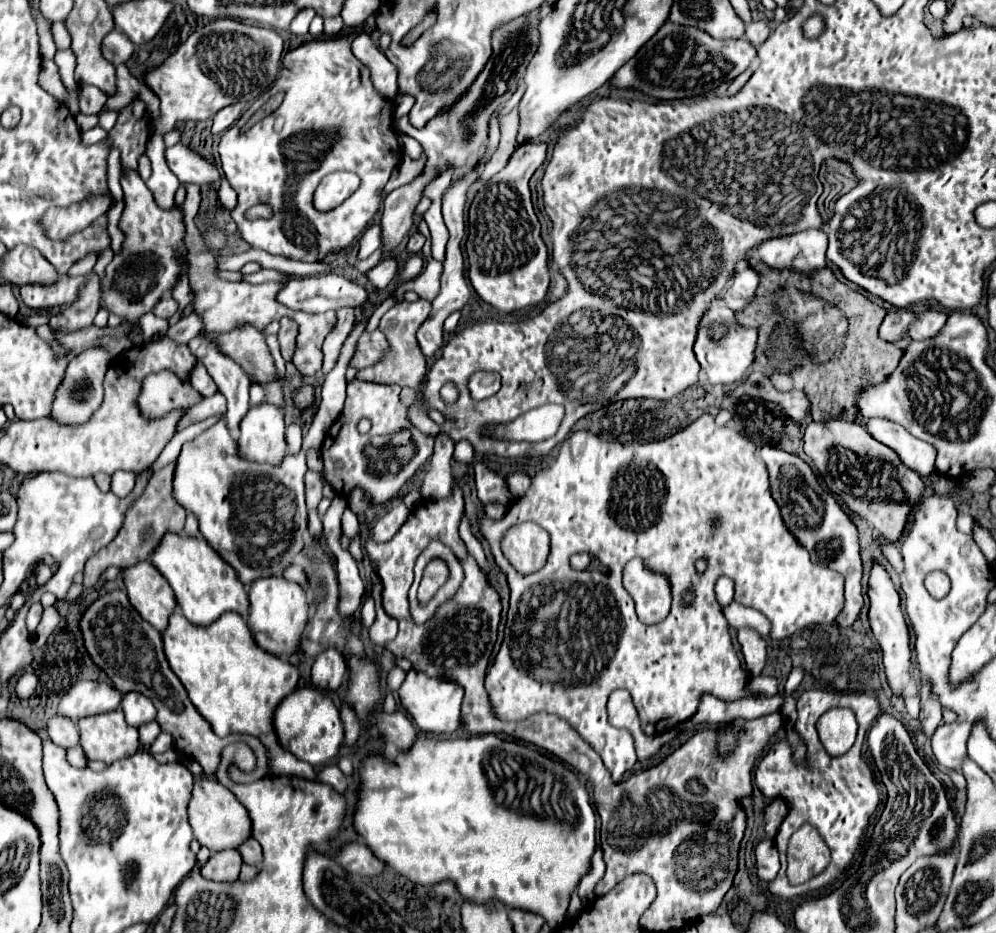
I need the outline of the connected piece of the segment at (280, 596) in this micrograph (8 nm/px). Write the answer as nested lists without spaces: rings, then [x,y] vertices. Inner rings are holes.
[[[259,578],[249,588],[249,618],[247,626],[255,638],[255,642],[275,656],[291,656],[301,650],[301,640],[309,622],[309,604],[305,598],[305,590],[283,578]]]

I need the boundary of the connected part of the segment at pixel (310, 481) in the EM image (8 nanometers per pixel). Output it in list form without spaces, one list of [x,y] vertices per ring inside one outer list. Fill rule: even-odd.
[[[307,472],[305,474],[305,496],[307,496],[307,506],[313,510],[313,508],[317,508],[317,504],[319,504],[319,500],[323,498],[321,496],[321,488],[323,488],[323,484],[321,484],[321,478],[319,478],[319,474],[315,474],[315,472]]]

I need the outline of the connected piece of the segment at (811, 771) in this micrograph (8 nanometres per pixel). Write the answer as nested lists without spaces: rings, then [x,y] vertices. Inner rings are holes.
[[[807,690],[799,696],[796,707],[797,720],[794,729],[799,732],[799,736],[803,738],[803,742],[807,746],[809,764],[805,768],[797,766],[791,758],[791,750],[787,750],[787,744],[773,744],[773,748],[763,756],[763,760],[759,762],[759,766],[755,770],[755,782],[757,782],[757,788],[763,792],[763,796],[767,796],[767,798],[777,796],[779,798],[779,794],[781,794],[791,804],[791,810],[785,816],[785,820],[783,820],[783,824],[775,836],[775,846],[777,846],[779,856],[781,856],[781,870],[779,870],[777,878],[773,882],[769,882],[769,892],[773,892],[775,896],[781,896],[781,898],[803,896],[807,892],[813,892],[813,890],[819,890],[819,888],[831,884],[841,874],[841,870],[853,860],[853,854],[859,848],[859,842],[861,842],[863,832],[869,824],[869,818],[875,814],[875,810],[881,802],[879,790],[873,782],[873,774],[871,774],[869,766],[865,764],[865,760],[861,758],[861,746],[865,742],[865,736],[867,736],[869,728],[873,726],[875,718],[879,716],[877,698],[856,692],[839,694],[839,692],[825,692],[825,690]],[[833,706],[851,708],[857,716],[857,722],[859,722],[857,742],[853,744],[853,748],[847,754],[843,754],[839,758],[833,758],[823,750],[816,729],[817,718]],[[803,822],[809,822],[811,826],[815,826],[819,830],[819,836],[825,840],[825,844],[831,850],[831,862],[819,876],[807,880],[805,884],[791,886],[787,876],[785,876],[785,868],[787,868],[785,850],[787,850],[787,840]]]

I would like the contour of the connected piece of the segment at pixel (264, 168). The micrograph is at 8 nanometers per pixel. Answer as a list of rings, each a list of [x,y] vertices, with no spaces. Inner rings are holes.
[[[309,40],[283,56],[281,76],[275,82],[277,92],[283,94],[281,106],[241,132],[243,124],[233,124],[219,142],[219,156],[229,186],[237,192],[237,206],[231,210],[231,218],[237,224],[241,238],[251,248],[261,248],[269,254],[287,256],[303,262],[323,260],[327,254],[347,248],[369,226],[369,220],[381,206],[379,190],[387,184],[393,168],[401,162],[403,150],[393,136],[391,102],[381,98],[371,80],[369,70],[353,56],[347,40]],[[347,170],[361,178],[361,186],[337,208],[329,212],[317,212],[313,208],[313,192],[325,174]],[[257,204],[269,204],[277,214],[269,220],[247,220],[245,212]]]

